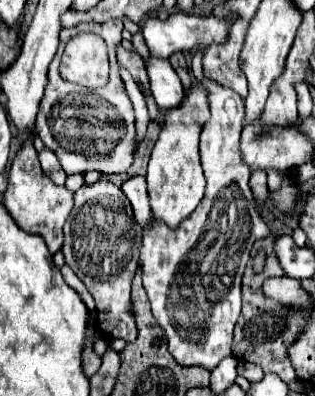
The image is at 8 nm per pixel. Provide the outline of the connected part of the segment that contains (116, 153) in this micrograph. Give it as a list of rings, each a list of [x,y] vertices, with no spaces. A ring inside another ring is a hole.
[[[119,19],[107,21],[103,25],[95,25],[93,33],[99,35],[107,43],[109,65],[111,65],[109,83],[95,91],[87,91],[81,85],[63,81],[59,77],[59,63],[61,63],[63,49],[67,45],[67,41],[75,35],[75,33],[61,31],[59,49],[49,67],[47,91],[39,105],[35,131],[41,137],[41,141],[45,143],[45,147],[49,147],[57,155],[57,159],[67,175],[87,173],[87,171],[99,171],[101,175],[115,175],[115,173],[125,173],[133,163],[133,153],[135,153],[133,105],[127,97],[125,85],[119,77],[119,67],[115,63],[115,45],[121,43],[123,28],[123,21],[119,21]]]

